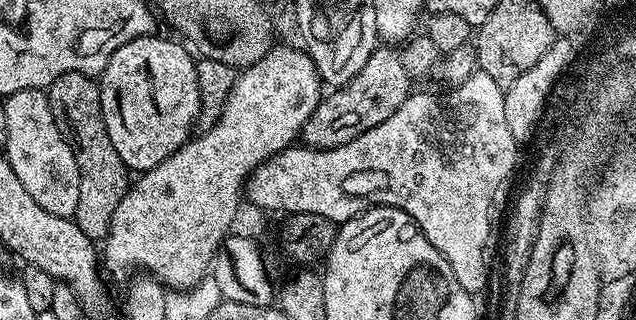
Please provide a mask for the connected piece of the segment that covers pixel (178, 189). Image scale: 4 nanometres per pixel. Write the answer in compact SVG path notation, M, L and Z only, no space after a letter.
M273 47L253 66L239 70L218 123L210 127L210 131L193 136L174 155L158 163L158 167L143 170L137 176L140 178L131 182L122 203L118 203L118 211L114 211L108 236L102 242L103 268L107 272L109 269L116 277L127 278L135 265L141 265L145 274L155 277L172 291L187 291L205 280L225 238L233 232L232 224L236 221L240 201L242 205L249 175L262 162L289 148L295 137L297 140L301 136L306 119L310 119L314 107L318 107L321 96L322 82L318 71L307 52L300 47Z

